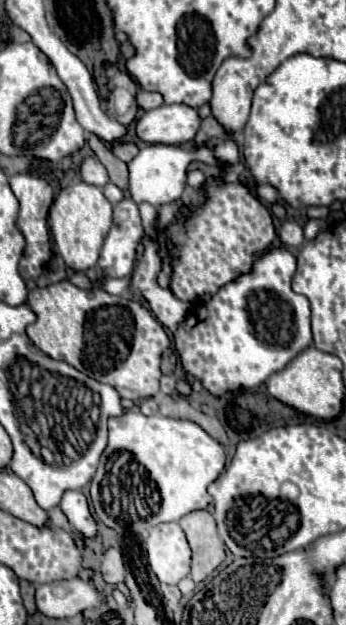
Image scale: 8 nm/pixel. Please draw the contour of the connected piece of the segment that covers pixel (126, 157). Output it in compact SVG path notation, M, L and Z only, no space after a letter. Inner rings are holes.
M119 143L119 145L111 145L111 151L123 159L125 163L129 163L133 159L133 143Z

